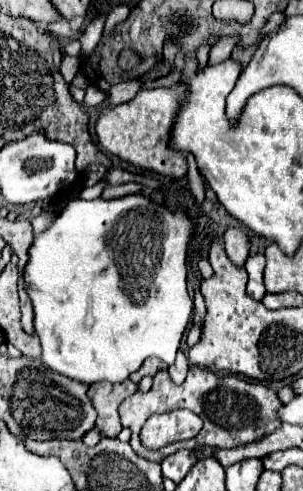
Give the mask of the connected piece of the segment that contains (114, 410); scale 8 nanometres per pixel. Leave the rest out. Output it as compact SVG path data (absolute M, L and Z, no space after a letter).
M124 380L120 384L92 384L88 390L88 396L98 412L96 428L104 432L108 438L116 438L116 434L122 430L120 428L120 416L118 416L118 406L122 404L124 398L132 396L138 390L138 386L132 380Z

